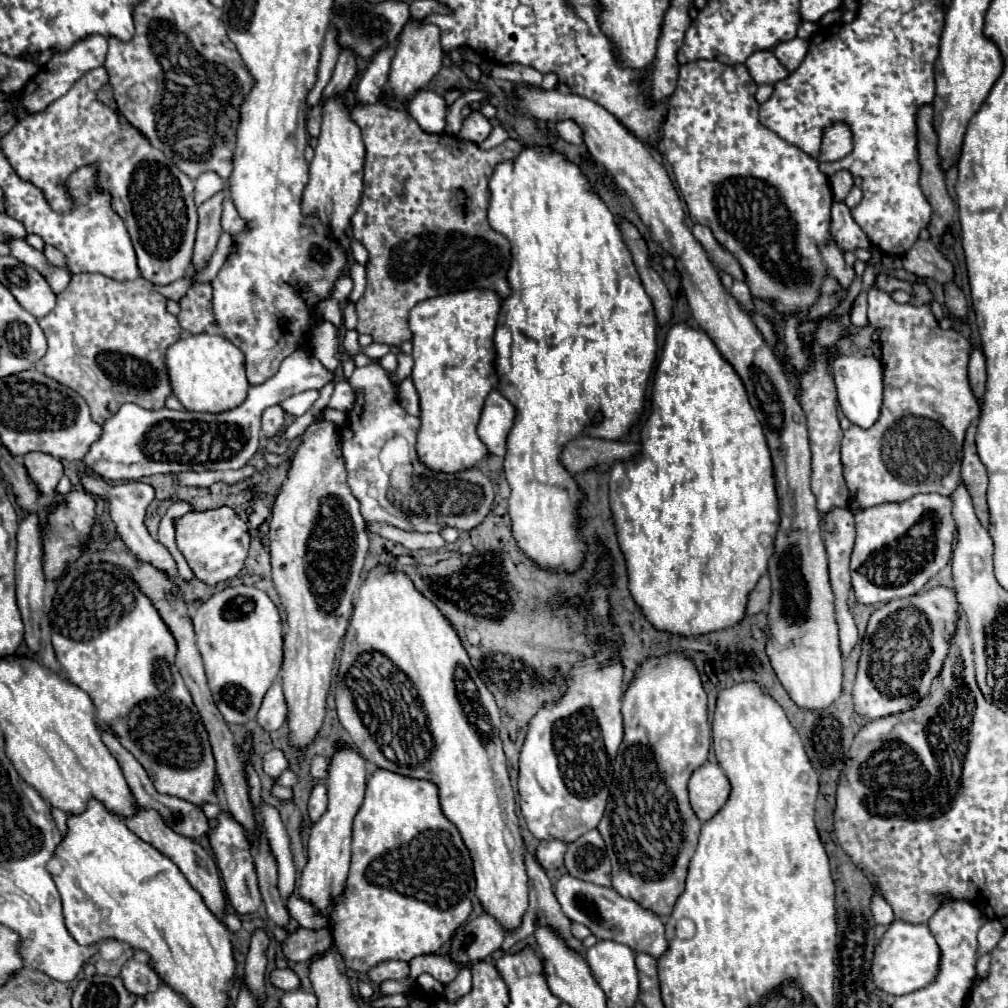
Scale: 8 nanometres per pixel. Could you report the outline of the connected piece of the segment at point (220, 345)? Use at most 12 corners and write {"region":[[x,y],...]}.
{"region":[[218,334],[166,352],[174,396],[220,414],[248,394],[244,354]]}

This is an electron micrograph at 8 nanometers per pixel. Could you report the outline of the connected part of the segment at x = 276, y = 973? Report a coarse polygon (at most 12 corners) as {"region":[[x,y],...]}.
{"region":[[272,970],[270,982],[280,990],[296,990],[300,980],[288,970]]}

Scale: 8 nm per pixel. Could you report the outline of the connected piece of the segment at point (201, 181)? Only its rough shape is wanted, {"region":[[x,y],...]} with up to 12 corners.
{"region":[[214,172],[196,178],[196,206],[214,196],[224,182]]}

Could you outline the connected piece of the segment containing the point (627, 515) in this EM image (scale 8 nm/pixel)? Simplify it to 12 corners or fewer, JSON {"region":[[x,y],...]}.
{"region":[[668,330],[614,464],[656,630],[732,628],[778,530],[770,450],[706,332]]}

